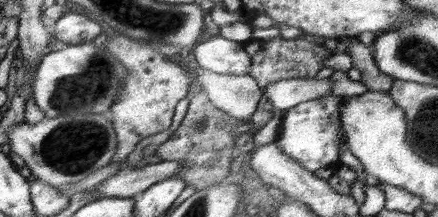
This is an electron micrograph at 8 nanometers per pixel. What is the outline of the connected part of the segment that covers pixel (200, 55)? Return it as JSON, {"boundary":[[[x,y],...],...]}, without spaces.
{"boundary":[[[222,35],[202,39],[192,49],[192,53],[202,69],[222,75],[246,74],[252,65],[252,58],[242,43],[226,39]]]}

